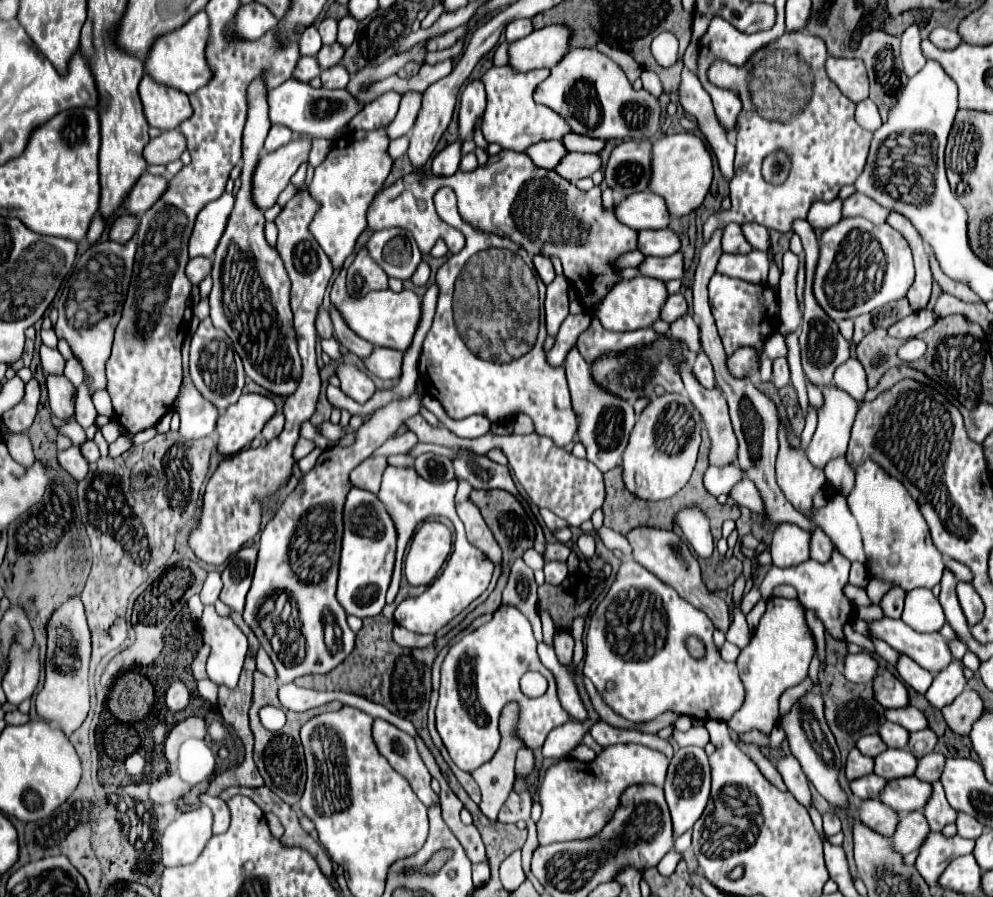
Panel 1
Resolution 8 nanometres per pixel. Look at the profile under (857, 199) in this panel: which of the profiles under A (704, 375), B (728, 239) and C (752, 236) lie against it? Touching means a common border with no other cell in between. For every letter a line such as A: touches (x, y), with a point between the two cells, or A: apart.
A: apart
B: apart
C: apart

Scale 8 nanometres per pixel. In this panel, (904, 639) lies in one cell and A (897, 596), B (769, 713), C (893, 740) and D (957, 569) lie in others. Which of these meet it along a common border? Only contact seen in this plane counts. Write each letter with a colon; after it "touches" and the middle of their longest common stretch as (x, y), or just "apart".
A: touches (891, 618)
B: apart
C: apart
D: apart

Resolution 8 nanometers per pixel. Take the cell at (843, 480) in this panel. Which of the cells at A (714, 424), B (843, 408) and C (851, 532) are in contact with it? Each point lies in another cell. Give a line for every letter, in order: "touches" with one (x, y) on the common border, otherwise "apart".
A: apart
B: touches (832, 459)
C: touches (841, 494)

